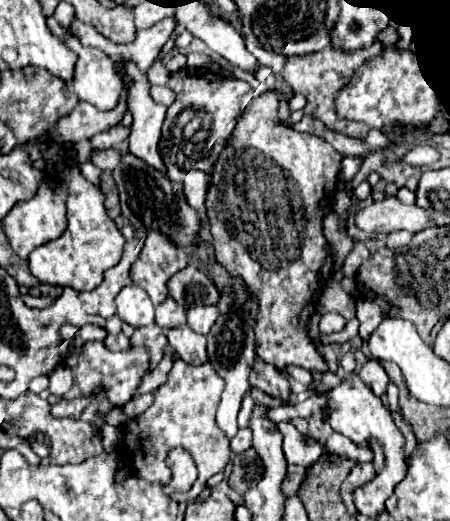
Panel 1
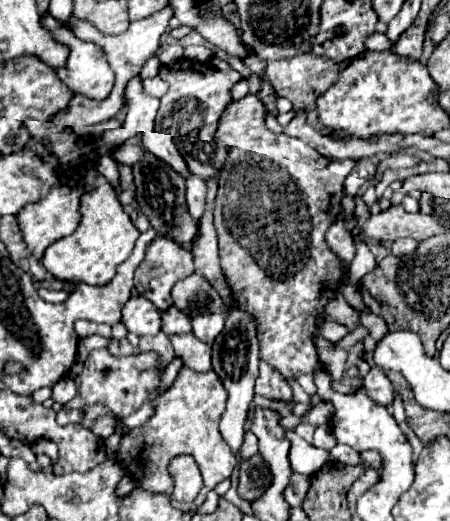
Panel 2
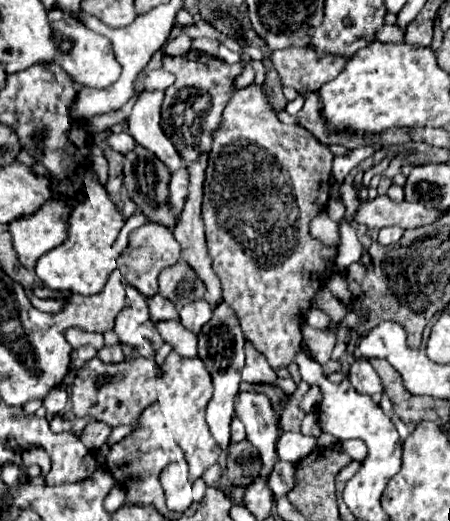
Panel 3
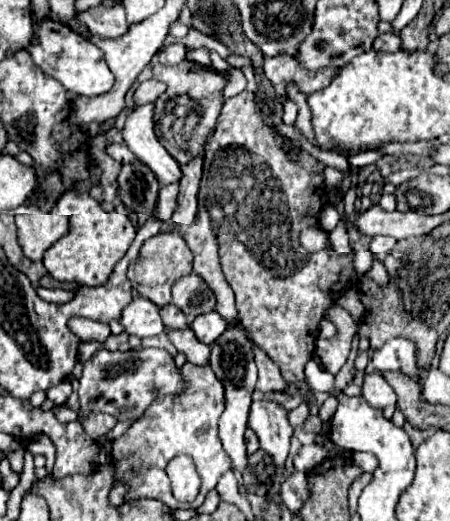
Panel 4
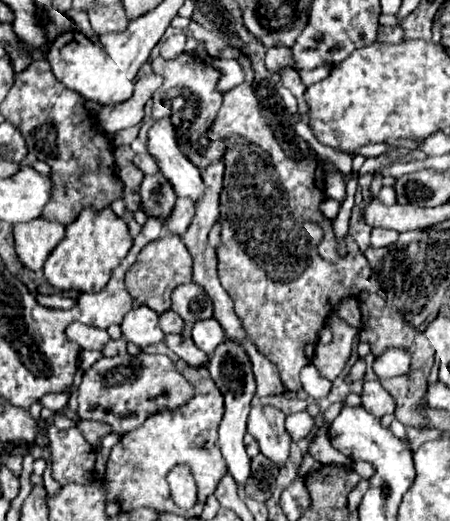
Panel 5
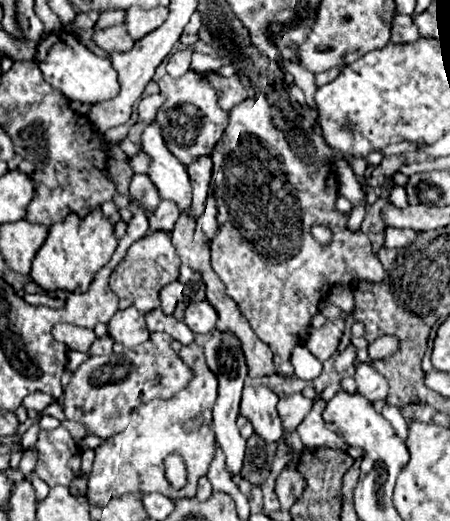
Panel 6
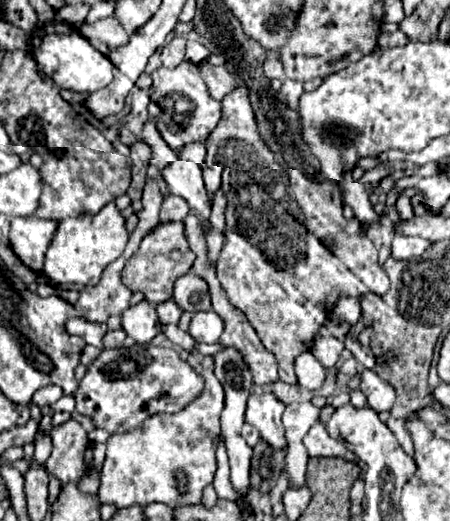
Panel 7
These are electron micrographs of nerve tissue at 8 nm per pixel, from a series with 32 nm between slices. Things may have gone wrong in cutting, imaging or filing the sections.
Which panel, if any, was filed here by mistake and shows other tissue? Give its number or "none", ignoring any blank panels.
none

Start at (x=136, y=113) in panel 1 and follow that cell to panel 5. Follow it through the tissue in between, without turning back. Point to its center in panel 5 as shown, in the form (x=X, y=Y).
(x=187, y=180)

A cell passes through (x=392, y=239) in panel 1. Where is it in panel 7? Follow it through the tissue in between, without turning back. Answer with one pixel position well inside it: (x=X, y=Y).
(x=404, y=248)

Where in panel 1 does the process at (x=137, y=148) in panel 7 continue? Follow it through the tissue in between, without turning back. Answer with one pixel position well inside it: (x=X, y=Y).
(x=107, y=160)

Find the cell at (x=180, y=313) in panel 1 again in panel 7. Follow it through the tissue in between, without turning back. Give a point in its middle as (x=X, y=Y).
(x=169, y=313)

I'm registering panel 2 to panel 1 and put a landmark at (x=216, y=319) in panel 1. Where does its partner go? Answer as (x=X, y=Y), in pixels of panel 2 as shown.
(x=221, y=327)

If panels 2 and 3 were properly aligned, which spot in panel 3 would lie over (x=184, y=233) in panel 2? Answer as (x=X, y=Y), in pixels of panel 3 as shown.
(x=171, y=222)

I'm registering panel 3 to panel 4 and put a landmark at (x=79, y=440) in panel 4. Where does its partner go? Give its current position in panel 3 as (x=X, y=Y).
(x=72, y=449)

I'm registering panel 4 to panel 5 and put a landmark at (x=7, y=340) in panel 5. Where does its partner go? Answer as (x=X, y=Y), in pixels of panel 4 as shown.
(x=7, y=332)

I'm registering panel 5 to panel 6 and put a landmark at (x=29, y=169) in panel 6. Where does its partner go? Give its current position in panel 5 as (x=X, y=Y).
(x=42, y=170)

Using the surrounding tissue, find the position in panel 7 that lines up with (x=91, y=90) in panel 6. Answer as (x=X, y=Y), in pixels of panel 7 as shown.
(x=84, y=80)

